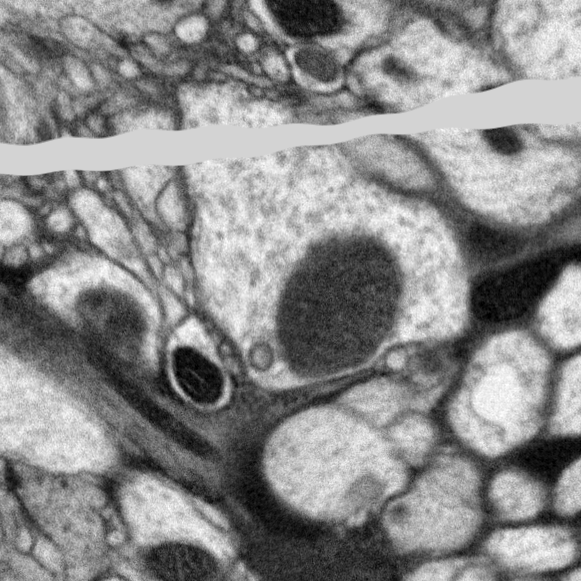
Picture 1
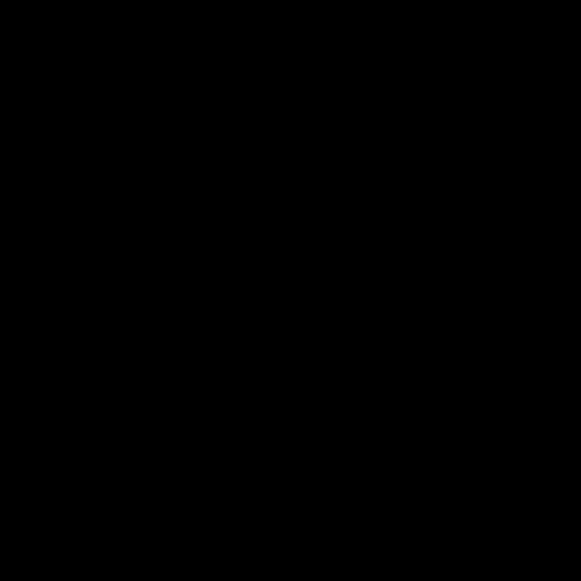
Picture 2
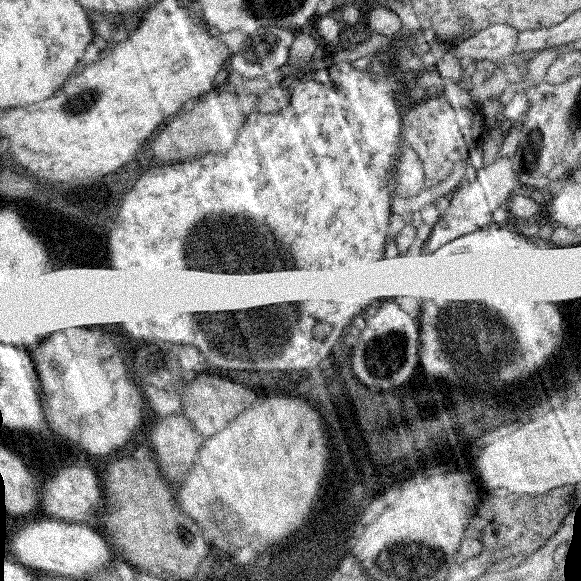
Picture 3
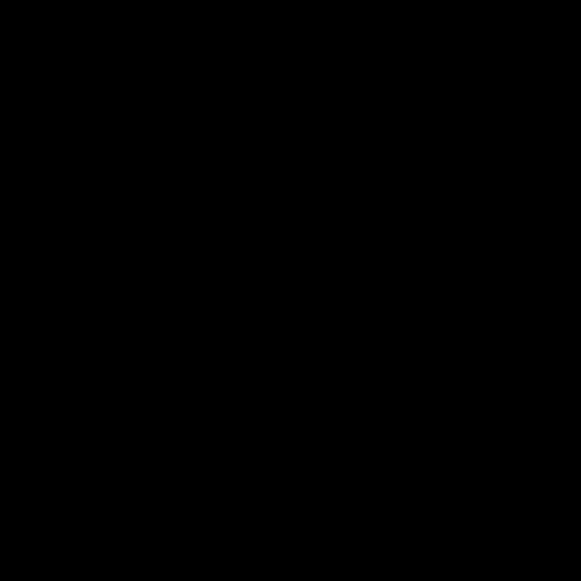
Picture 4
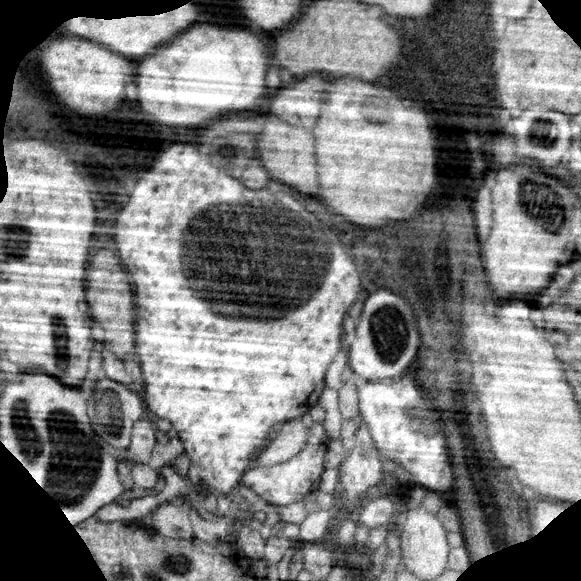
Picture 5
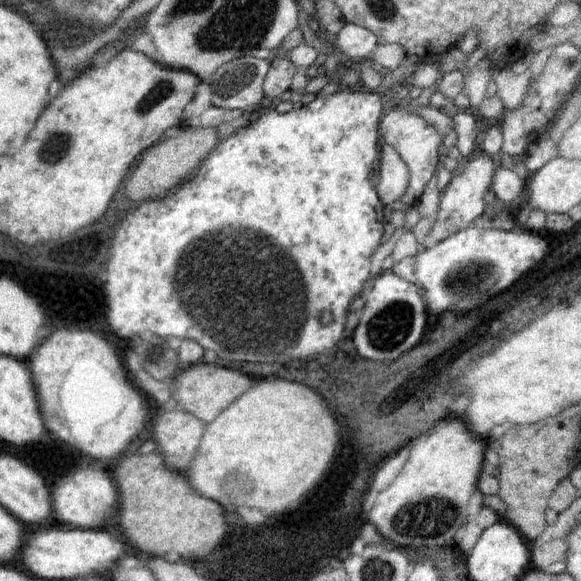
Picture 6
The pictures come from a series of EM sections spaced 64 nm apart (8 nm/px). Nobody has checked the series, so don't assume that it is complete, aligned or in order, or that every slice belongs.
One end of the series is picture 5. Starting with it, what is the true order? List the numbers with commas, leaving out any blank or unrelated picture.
5, 6, 1, 3

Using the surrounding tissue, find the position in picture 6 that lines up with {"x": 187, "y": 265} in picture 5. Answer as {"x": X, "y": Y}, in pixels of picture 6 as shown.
{"x": 195, "y": 241}

